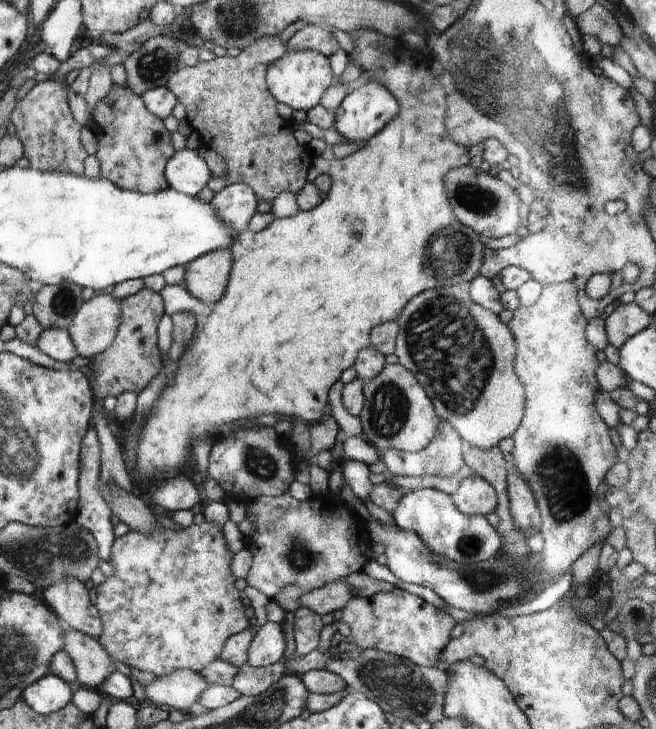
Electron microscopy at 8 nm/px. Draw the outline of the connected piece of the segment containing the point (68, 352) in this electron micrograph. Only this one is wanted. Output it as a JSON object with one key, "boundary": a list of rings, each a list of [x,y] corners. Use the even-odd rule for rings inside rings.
{"boundary":[[[51,328],[43,330],[41,338],[38,339],[37,347],[40,352],[50,356],[52,360],[71,363],[74,358],[79,356],[79,350],[67,329]]]}

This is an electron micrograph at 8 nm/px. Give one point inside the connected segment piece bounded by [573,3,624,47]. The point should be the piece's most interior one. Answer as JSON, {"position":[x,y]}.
{"position":[597,20]}

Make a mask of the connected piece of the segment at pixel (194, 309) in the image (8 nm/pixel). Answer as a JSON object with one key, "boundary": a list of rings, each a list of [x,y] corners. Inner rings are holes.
{"boundary":[[[165,285],[159,293],[163,300],[166,315],[172,316],[179,312],[192,312],[192,314],[198,314],[198,316],[202,314],[202,316],[209,317],[213,311],[212,304],[198,300],[184,286]]]}

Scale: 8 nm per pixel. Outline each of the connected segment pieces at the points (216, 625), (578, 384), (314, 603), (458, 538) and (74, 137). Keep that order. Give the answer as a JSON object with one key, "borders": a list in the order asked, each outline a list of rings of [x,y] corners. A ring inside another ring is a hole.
{"borders":[[[[208,521],[192,524],[180,532],[160,526],[148,535],[130,530],[119,538],[116,536],[109,560],[115,568],[114,576],[97,588],[95,605],[103,622],[98,642],[112,660],[121,660],[123,666],[154,672],[157,676],[186,669],[200,673],[219,658],[229,636],[250,626],[249,607],[234,585],[233,556],[226,548],[222,527]]],[[[570,281],[544,285],[538,300],[527,307],[520,305],[507,324],[514,334],[514,366],[525,392],[523,417],[520,426],[511,436],[514,447],[509,455],[510,467],[518,470],[532,489],[537,502],[544,540],[541,554],[550,582],[568,573],[571,564],[589,548],[606,542],[613,527],[602,492],[606,473],[618,460],[617,452],[608,433],[609,426],[598,414],[594,403],[596,393],[600,390],[596,380],[599,361],[596,359],[597,349],[586,340],[585,330],[589,321],[582,314],[577,292],[575,284]]],[[[337,580],[336,582],[325,584],[319,589],[301,593],[299,602],[302,607],[306,607],[312,612],[324,616],[324,614],[342,610],[352,596],[353,592],[347,586],[345,580]]],[[[436,489],[404,492],[392,514],[398,529],[415,533],[432,553],[445,556],[458,564],[478,564],[491,559],[503,546],[499,532],[488,523],[486,517],[462,514],[451,495]]],[[[86,47],[80,48],[59,66],[55,73],[56,81],[48,80],[37,83],[16,103],[9,118],[16,128],[15,135],[23,144],[23,156],[30,160],[30,168],[43,173],[59,172],[84,175],[84,161],[87,157],[86,150],[80,143],[80,130],[82,128],[70,110],[67,101],[68,85],[65,76],[71,70],[82,70],[91,67],[96,60],[90,55]]]]}

